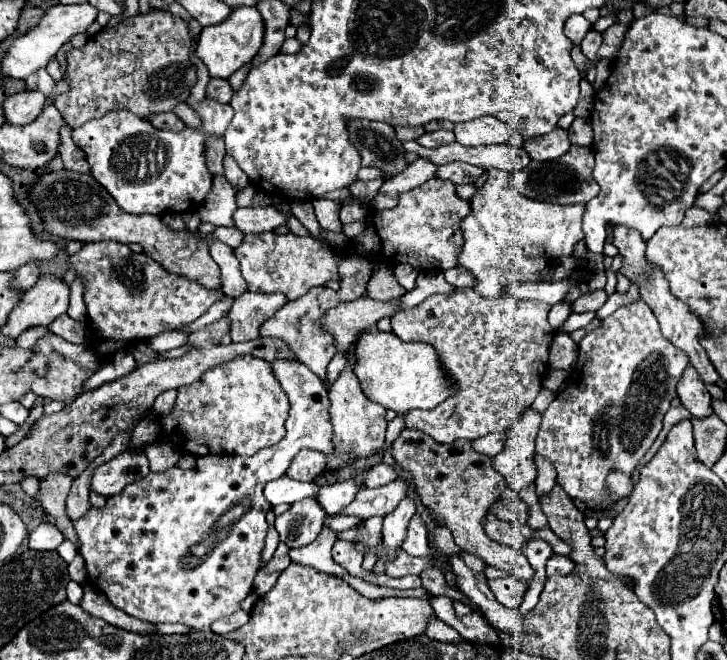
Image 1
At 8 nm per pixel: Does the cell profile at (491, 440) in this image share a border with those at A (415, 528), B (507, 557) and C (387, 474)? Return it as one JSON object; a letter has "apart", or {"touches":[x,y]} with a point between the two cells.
{"A":"apart","B":{"touches":[479,451]},"C":"apart"}

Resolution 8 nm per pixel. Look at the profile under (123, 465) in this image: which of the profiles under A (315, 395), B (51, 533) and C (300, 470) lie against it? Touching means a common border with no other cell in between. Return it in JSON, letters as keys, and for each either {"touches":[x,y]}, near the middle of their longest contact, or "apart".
{"A":{"touches":[129,483]},"B":"apart","C":"apart"}

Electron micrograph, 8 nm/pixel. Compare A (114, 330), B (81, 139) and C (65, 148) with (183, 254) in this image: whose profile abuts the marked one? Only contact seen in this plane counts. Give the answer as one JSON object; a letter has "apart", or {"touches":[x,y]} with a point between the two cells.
{"A":{"touches":[179,275]},"B":{"touches":[117,202]},"C":{"touches":[77,171]}}

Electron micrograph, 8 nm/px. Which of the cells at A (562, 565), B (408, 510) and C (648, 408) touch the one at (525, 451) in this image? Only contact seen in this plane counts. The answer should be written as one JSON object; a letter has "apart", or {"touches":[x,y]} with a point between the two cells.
{"A":"apart","B":"apart","C":{"touches":[537,433]}}

